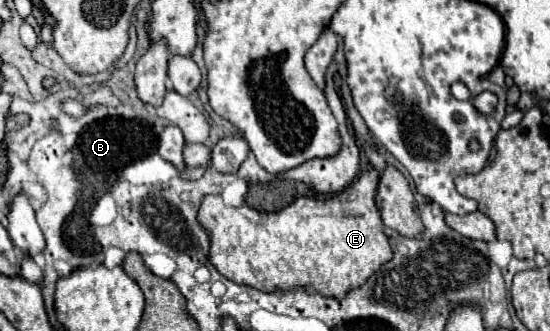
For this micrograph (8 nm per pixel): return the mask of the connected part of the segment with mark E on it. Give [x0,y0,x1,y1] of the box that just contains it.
[199,168,393,298]

